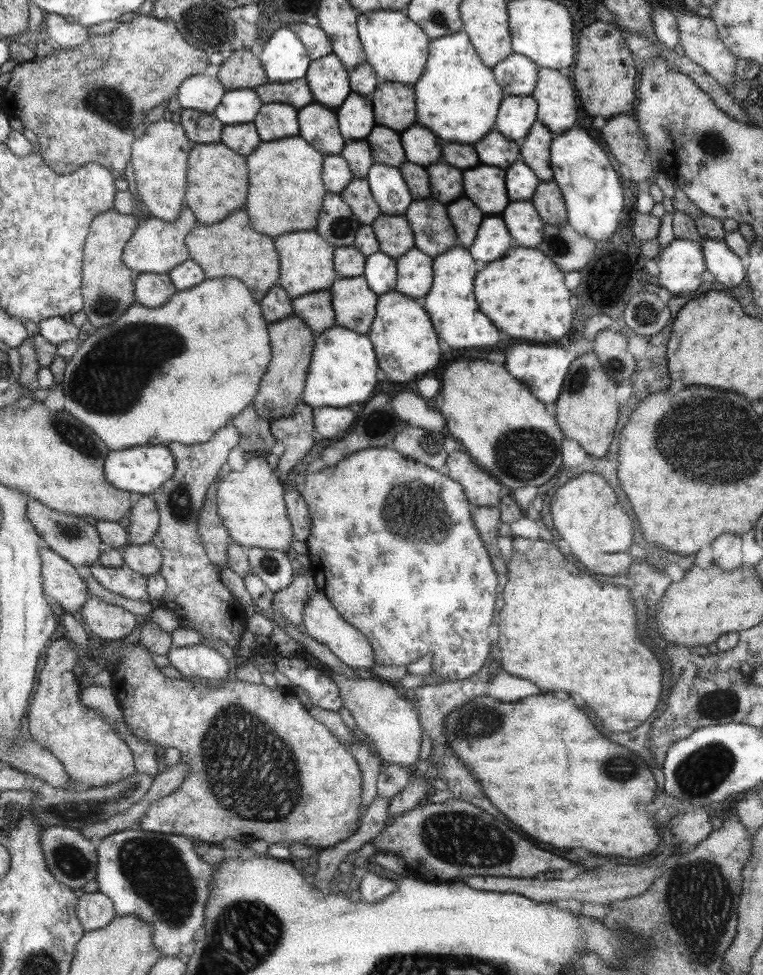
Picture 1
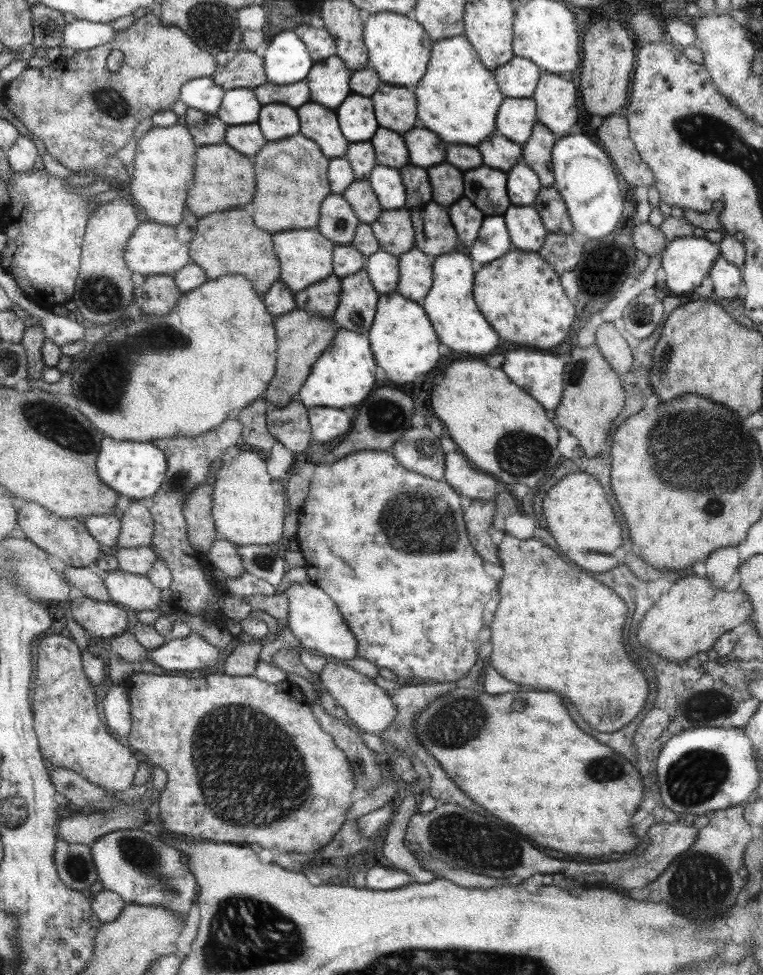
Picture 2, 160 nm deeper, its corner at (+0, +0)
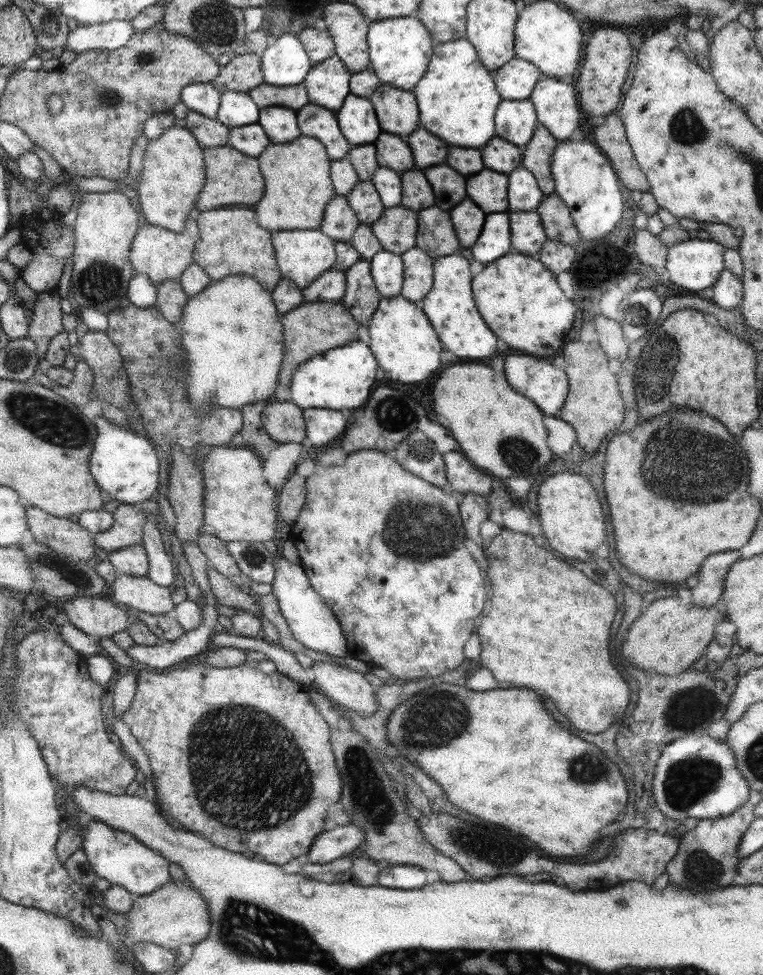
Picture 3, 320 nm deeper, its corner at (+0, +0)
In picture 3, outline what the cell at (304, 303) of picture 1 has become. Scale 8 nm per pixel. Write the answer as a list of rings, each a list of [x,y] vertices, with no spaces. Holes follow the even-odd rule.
[[[331,269],[322,272],[309,286],[302,288],[304,302],[339,301],[346,292],[345,272]]]

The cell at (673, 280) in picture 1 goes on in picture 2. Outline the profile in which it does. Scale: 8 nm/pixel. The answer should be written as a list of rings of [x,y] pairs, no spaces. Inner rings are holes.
[[[685,236],[667,242],[660,254],[667,288],[679,295],[693,291],[720,254],[718,245],[706,238]]]

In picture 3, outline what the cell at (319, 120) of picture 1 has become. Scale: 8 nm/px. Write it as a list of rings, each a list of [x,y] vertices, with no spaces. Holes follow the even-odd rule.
[[[309,102],[297,112],[297,124],[302,136],[322,141],[331,162],[348,156],[349,144],[341,136],[335,112]]]

